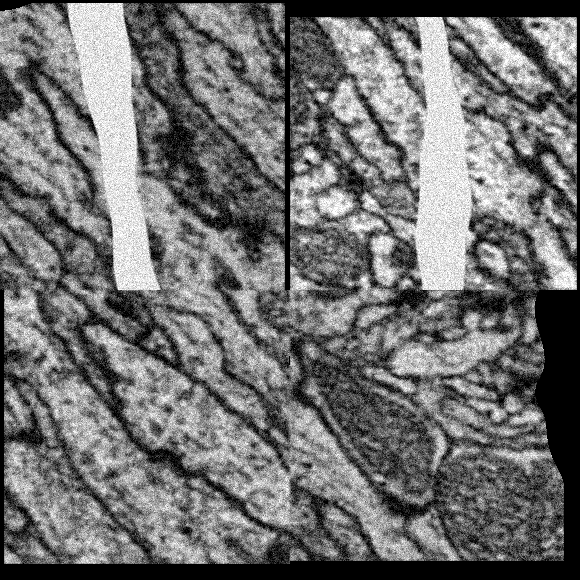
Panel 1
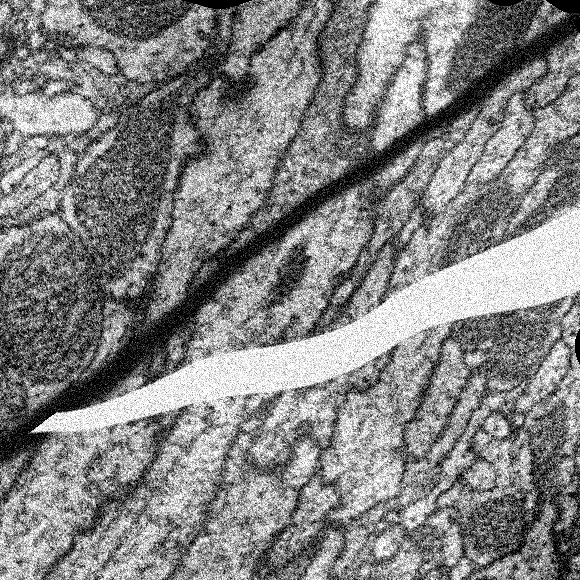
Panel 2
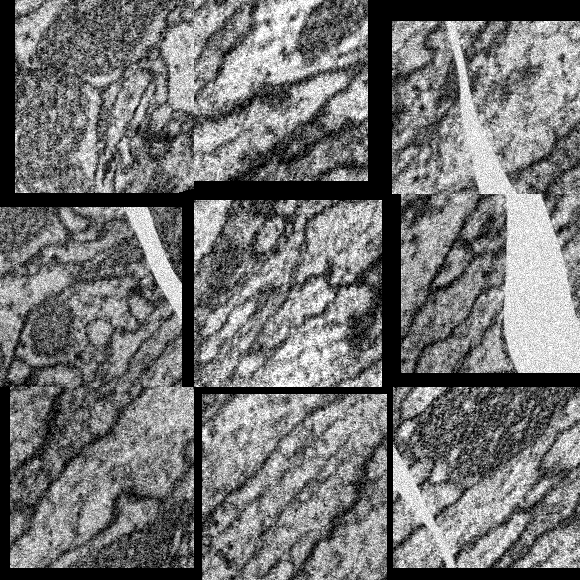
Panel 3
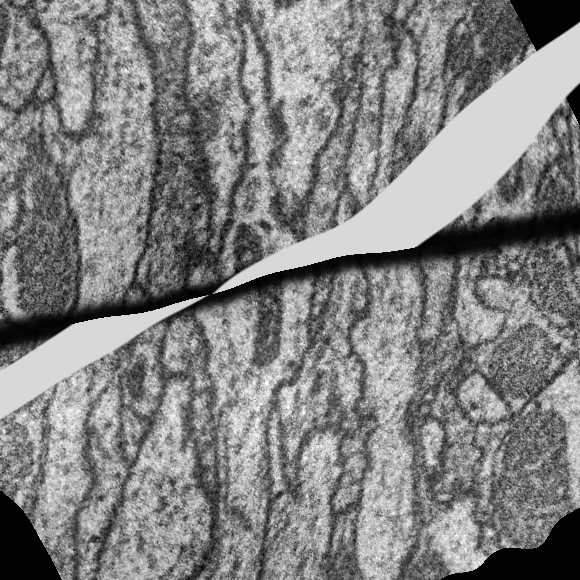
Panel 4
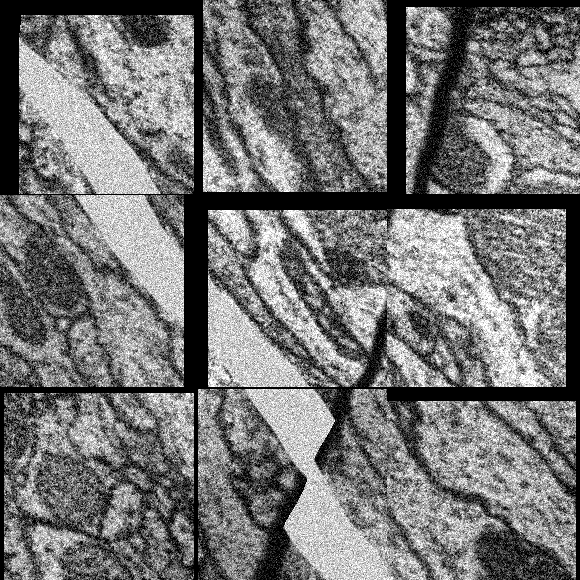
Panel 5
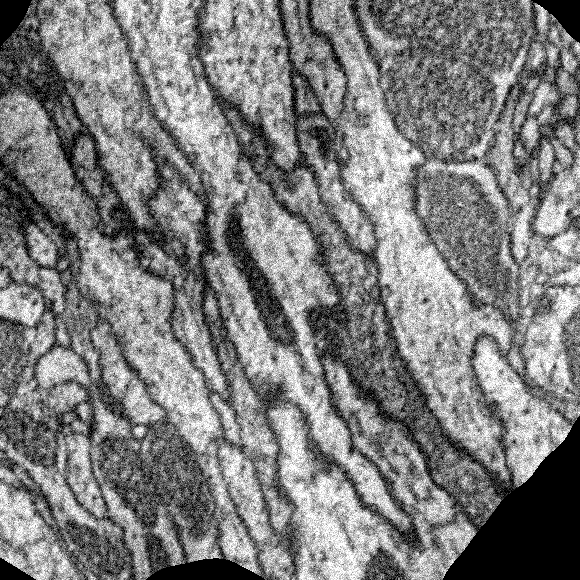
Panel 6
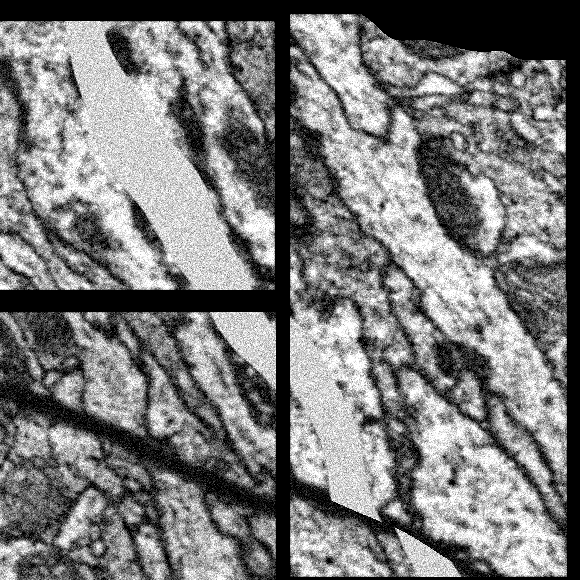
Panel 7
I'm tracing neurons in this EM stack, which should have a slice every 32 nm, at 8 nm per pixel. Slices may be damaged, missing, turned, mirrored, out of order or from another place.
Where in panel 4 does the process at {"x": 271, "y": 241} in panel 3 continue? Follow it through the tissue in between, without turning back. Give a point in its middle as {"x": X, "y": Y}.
{"x": 432, "y": 435}

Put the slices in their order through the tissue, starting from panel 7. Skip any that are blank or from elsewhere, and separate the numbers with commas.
7, 5, 4, 6, 1, 2, 3

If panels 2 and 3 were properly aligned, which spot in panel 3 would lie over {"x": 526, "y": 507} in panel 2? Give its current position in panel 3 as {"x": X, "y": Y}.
{"x": 60, "y": 298}

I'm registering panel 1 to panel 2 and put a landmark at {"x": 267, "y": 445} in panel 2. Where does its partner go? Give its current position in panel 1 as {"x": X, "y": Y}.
{"x": 10, "y": 405}

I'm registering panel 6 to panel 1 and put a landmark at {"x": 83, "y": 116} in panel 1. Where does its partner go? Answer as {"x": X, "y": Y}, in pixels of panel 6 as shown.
{"x": 396, "y": 491}

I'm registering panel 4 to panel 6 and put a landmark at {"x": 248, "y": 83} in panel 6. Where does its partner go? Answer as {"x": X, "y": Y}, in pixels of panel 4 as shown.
{"x": 179, "y": 481}

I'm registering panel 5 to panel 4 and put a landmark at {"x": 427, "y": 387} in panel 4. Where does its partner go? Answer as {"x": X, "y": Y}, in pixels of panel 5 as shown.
{"x": 166, "y": 472}

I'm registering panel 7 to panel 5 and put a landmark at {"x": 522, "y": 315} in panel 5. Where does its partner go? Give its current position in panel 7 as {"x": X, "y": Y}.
{"x": 548, "y": 349}

